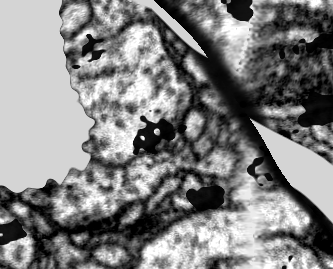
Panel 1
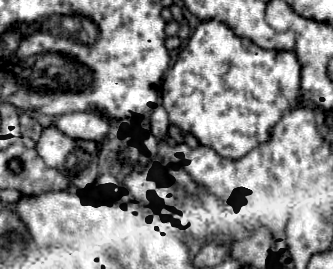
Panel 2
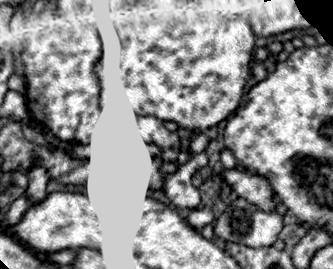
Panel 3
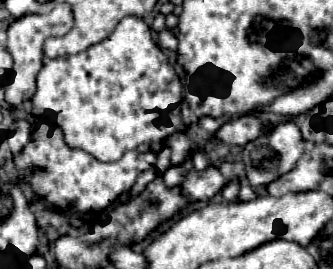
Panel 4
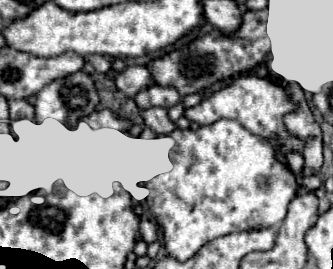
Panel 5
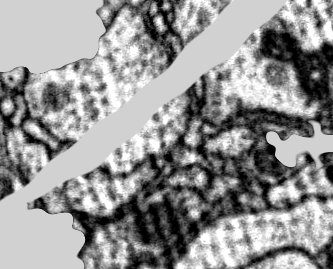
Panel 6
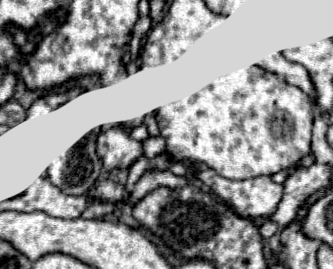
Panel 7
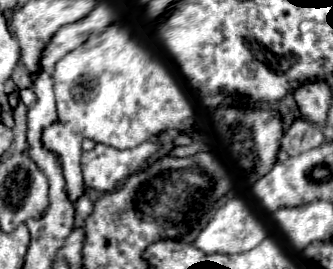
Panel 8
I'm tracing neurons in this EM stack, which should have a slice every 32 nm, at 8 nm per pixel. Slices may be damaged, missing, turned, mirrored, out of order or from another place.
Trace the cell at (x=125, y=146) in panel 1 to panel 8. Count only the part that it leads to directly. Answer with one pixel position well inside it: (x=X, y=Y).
(x=151, y=73)

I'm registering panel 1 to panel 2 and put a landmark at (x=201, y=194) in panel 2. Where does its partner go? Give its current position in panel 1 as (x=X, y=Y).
(x=148, y=197)

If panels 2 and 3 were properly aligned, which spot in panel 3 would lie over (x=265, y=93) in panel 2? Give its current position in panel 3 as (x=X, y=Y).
(x=153, y=39)

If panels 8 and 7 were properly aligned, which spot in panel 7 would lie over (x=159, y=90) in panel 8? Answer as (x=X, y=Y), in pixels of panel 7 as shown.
(x=201, y=118)

